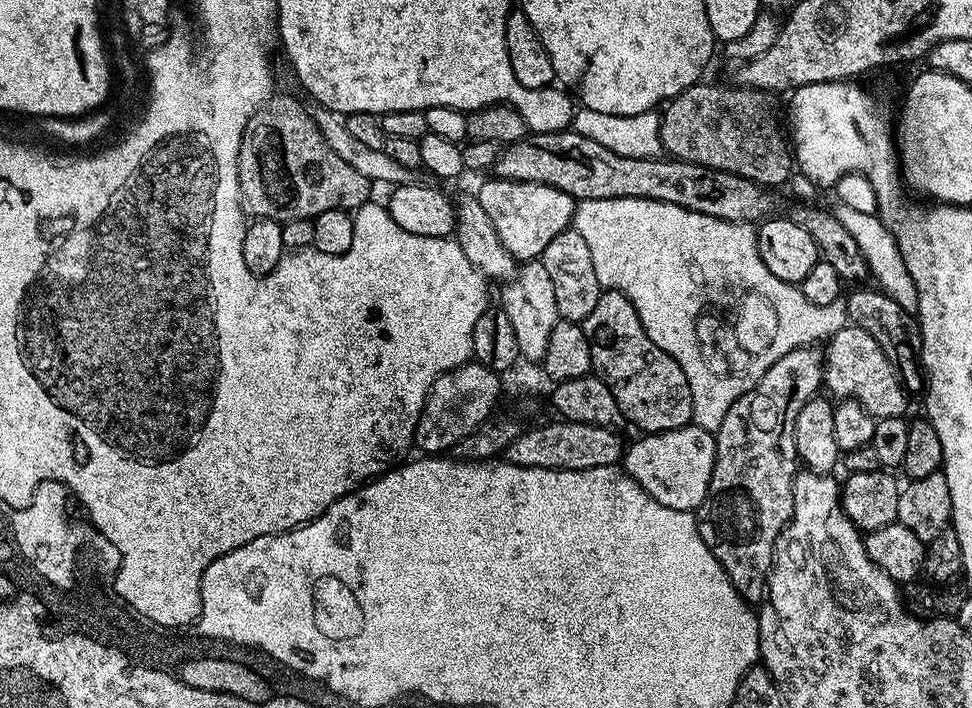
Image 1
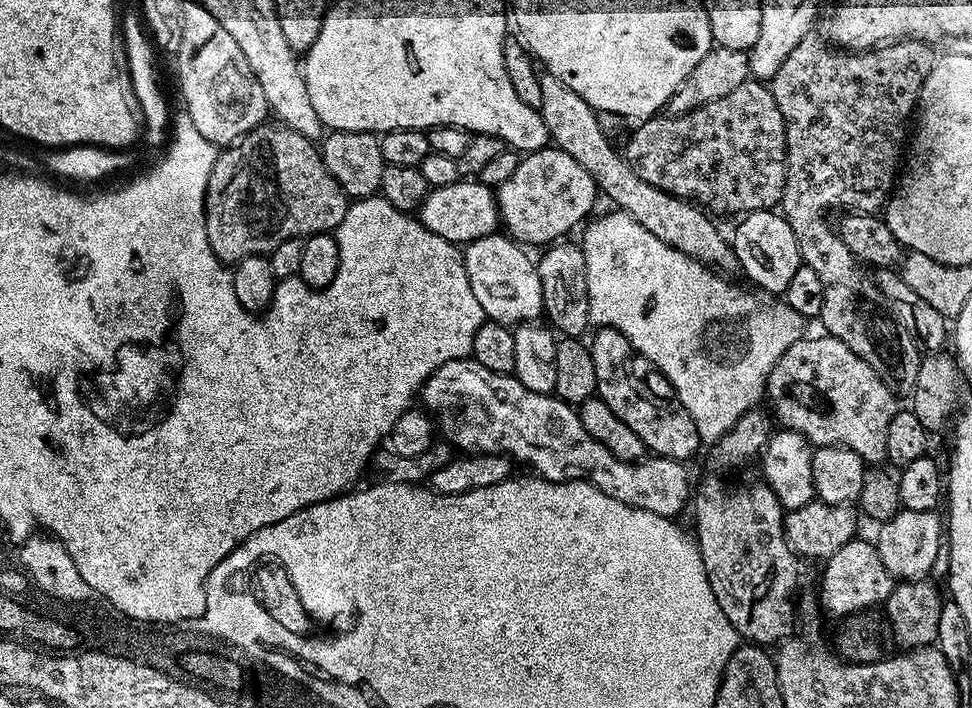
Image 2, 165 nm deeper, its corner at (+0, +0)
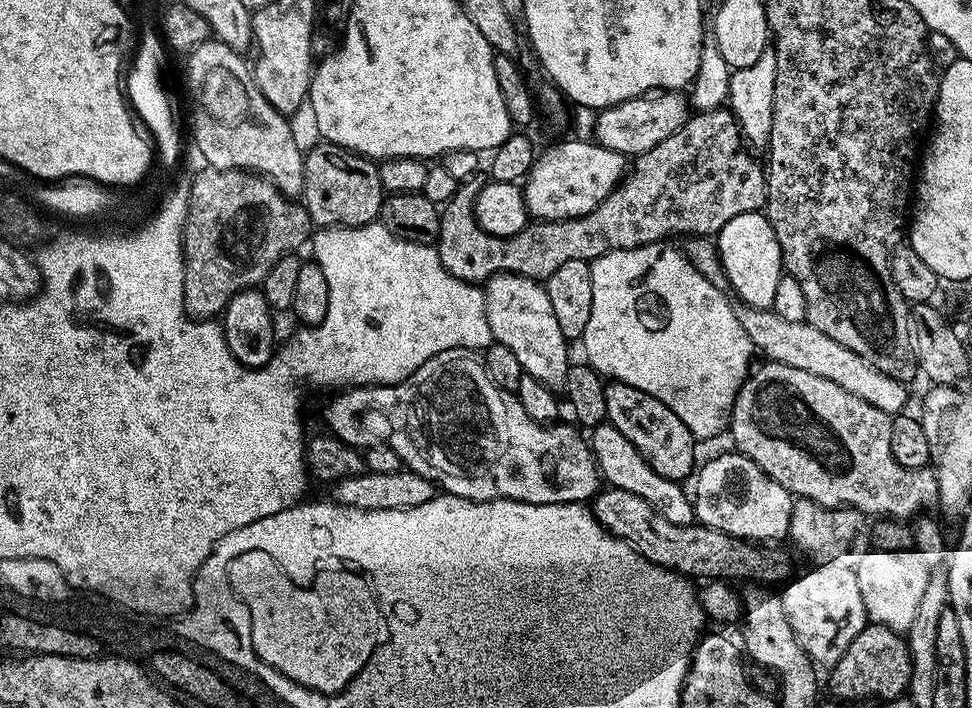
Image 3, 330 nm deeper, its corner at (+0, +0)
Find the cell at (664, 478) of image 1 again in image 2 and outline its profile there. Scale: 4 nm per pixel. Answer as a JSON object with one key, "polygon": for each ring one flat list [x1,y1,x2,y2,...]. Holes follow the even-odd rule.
{"polygon":[[471,358,451,360,438,366,438,370,430,374,418,396,421,401,424,399,423,407,434,414,434,424,439,435,441,432,444,435,441,437,461,453,500,454,516,462,521,460,522,463,529,464,532,467,529,469,541,480,548,480,551,484,584,480,602,490,602,494,610,494,610,498,626,506,650,510,650,514,659,516,679,517,684,503,687,500,689,503,688,472,681,461,665,456,641,458,635,462,617,460,614,454,610,454,610,450,606,450,606,446,602,446,602,442,586,434,586,426,582,426,579,411,573,405,567,404,555,394,538,394,534,390,526,390,526,386,522,386,522,382,518,382,515,375,503,376,494,370,486,370,482,362]]}

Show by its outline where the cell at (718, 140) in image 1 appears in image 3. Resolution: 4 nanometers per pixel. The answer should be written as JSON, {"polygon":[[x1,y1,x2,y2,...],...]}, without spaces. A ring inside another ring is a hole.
{"polygon":[[727,107,696,112,689,115,687,122,678,130,674,130,670,138,658,142,654,150,646,150,641,156,635,157,616,189,605,200,598,202,594,210,584,216,547,221,546,226,541,227,544,229,540,232,540,240,491,236,486,234,486,230,482,230,482,226,478,226,476,199,486,180,485,177,482,178,483,175,477,174,468,180,459,181,454,194,440,208,440,225,434,247,442,266,451,276,467,284,480,286,500,272,547,282,550,274,554,274,554,270,558,270,558,266,566,262,591,262,614,250,630,250,647,244,659,244,667,241,667,236,712,238,720,233,726,222,730,222,730,218,738,218,738,214,747,212,758,212,765,207,768,198,766,168,751,155,753,153,741,137,739,122]]}

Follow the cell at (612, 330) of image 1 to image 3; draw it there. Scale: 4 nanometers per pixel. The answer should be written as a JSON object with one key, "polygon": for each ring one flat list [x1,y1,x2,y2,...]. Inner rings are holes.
{"polygon":[[615,382,605,383,604,393,606,394,607,423,613,424,619,432,642,454,642,458,662,478,670,478,677,482,684,482,684,479,693,475,697,467,696,448,698,441,686,430,686,422,670,410,658,398,638,390,634,386,617,384]]}

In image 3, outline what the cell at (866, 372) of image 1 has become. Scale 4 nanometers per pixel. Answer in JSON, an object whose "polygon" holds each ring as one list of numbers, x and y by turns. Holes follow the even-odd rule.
{"polygon":[[764,362,764,365,760,369,758,368,744,381,744,385,740,387,740,393,736,396,736,401,732,403,730,433,732,432,732,440,736,443,733,445,735,451,750,458,750,462,754,462,767,476,774,478,774,482,778,482,787,492,792,493,793,497,813,500,822,505,823,508,856,508,869,518,891,518,903,521,907,521,925,510,932,510,928,508,935,509,937,507,940,495,934,486,930,486,929,477,927,480,921,469,898,466,898,461,894,459,894,453,890,451,892,416,889,413,870,406,870,402,850,394,850,390,842,390,842,386,838,386,826,378,818,378,818,374,810,374,807,370,794,370,794,366,771,362]]}

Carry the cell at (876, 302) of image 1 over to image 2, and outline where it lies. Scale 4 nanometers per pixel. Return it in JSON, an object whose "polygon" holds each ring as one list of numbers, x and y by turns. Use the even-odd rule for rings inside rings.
{"polygon":[[816,34,802,38,770,81,774,102,778,102,778,110,782,110,786,138,786,182,778,208,788,221,790,230,794,230,802,263,815,270,822,282,822,310,818,320,824,323,823,331,838,338,838,342,846,342,846,346,850,346,850,350,854,350,854,354,858,354,858,358,862,358,862,362,866,362,874,374,886,382,893,394,903,398,916,390,921,349,916,337,900,324,884,301,876,288,875,279,864,273,867,271,858,263,856,256,850,254,840,241,837,229,828,225,824,208,844,208,840,210,865,214,883,209,897,183,910,121,917,111,920,91,926,82,926,74,930,74,934,66,937,53,933,45,925,44,923,40,898,40,870,48,867,52,841,50,821,40]]}

